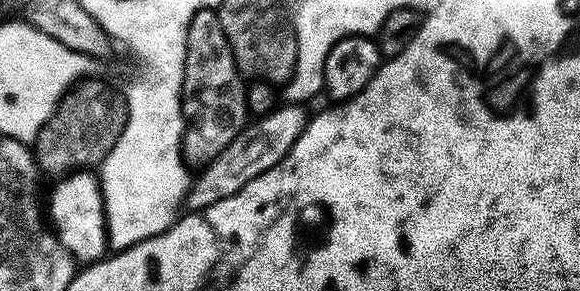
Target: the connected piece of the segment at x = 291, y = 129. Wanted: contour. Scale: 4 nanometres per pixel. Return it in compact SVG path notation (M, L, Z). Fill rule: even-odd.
M279 105L270 114L256 118L214 161L206 164L200 170L203 172L199 176L197 174L194 176L185 200L186 206L191 211L203 211L209 205L245 189L245 185L249 185L249 181L253 181L253 177L261 177L261 173L273 169L273 165L277 165L286 157L291 146L297 141L297 137L301 137L301 133L307 128L309 115L308 112L305 113L303 110L304 108L299 105Z

